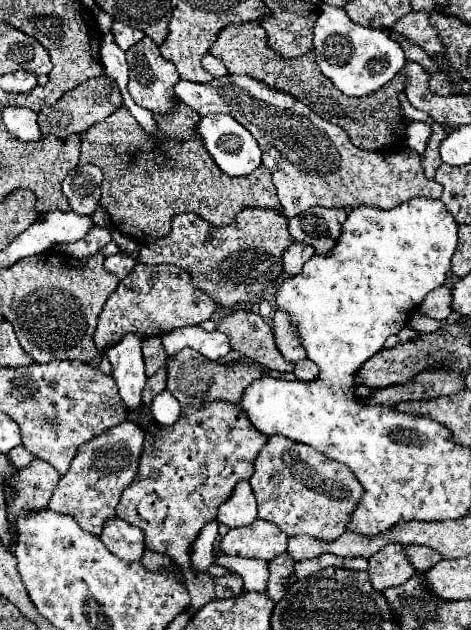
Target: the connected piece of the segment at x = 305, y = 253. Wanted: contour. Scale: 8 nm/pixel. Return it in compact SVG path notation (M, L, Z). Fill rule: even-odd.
M293 243L287 251L285 251L285 255L283 255L283 265L285 265L285 273L287 275L297 275L297 273L301 273L301 269L303 269L303 265L311 259L315 255L315 251L313 251L313 247L311 245L303 245L303 243Z

